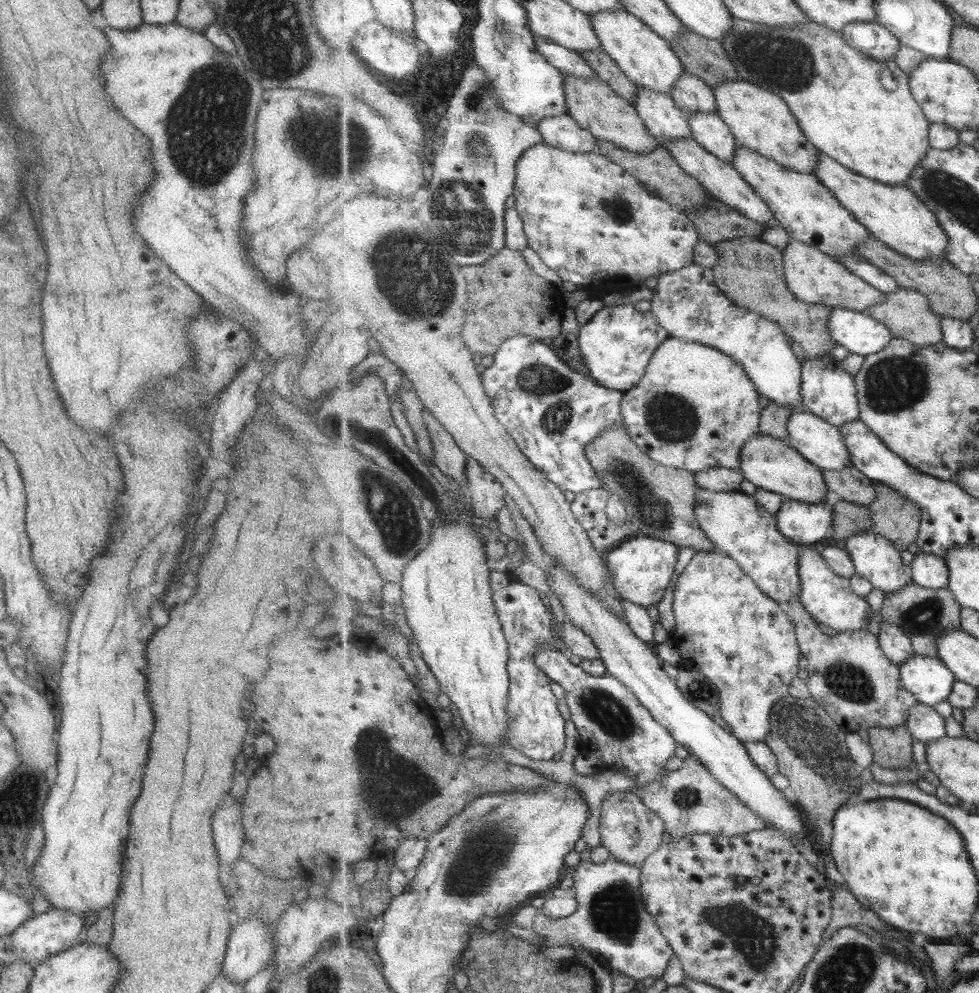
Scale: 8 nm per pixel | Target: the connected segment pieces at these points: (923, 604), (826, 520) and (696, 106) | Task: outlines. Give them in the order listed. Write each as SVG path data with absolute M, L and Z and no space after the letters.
M911 582L903 585L899 592L888 594L879 620L895 623L902 628L903 632L913 641L917 654L938 657L938 648L932 643L932 639L937 638L942 632L962 628L960 615L962 608L948 586L935 590Z
M785 499L777 514L779 532L796 545L813 546L827 538L833 526L834 511L827 500L823 502L799 502Z
M685 71L681 74L670 95L687 118L697 112L718 114L714 87L690 72Z

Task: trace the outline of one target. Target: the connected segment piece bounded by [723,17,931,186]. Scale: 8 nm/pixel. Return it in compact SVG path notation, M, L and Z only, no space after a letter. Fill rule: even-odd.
M733 17L732 29L723 37L723 46L729 52L731 60L735 62L739 74L743 81L750 82L751 84L759 85L761 88L766 88L771 92L778 93L779 96L786 100L791 112L795 114L795 119L799 121L799 127L805 133L805 136L815 145L819 151L826 152L835 160L838 160L843 166L850 168L853 172L859 173L861 176L871 177L888 185L905 185L907 179L911 176L913 169L918 167L919 161L930 150L931 122L927 119L921 105L915 100L914 93L910 89L910 75L905 72L895 61L878 62L871 59L867 54L860 52L858 49L852 48L844 37L842 32L837 32L824 25L816 24L811 21L811 24L805 24L803 28L784 27L783 25L768 25L757 22L749 22L749 20L741 20ZM889 70L893 74L896 81L895 90L887 91L881 82L881 72Z

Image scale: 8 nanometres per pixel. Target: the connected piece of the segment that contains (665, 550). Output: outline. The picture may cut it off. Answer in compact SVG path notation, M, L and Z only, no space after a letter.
M636 534L621 546L605 553L606 564L621 598L643 608L657 606L677 570L680 549L671 542Z

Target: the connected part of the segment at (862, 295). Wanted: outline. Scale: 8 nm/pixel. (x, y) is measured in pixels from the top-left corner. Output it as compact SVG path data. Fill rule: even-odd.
M790 239L783 253L788 287L799 300L857 312L868 312L874 304L883 302L885 293L851 272L847 266L839 263L834 256L823 252L822 249L800 240Z

